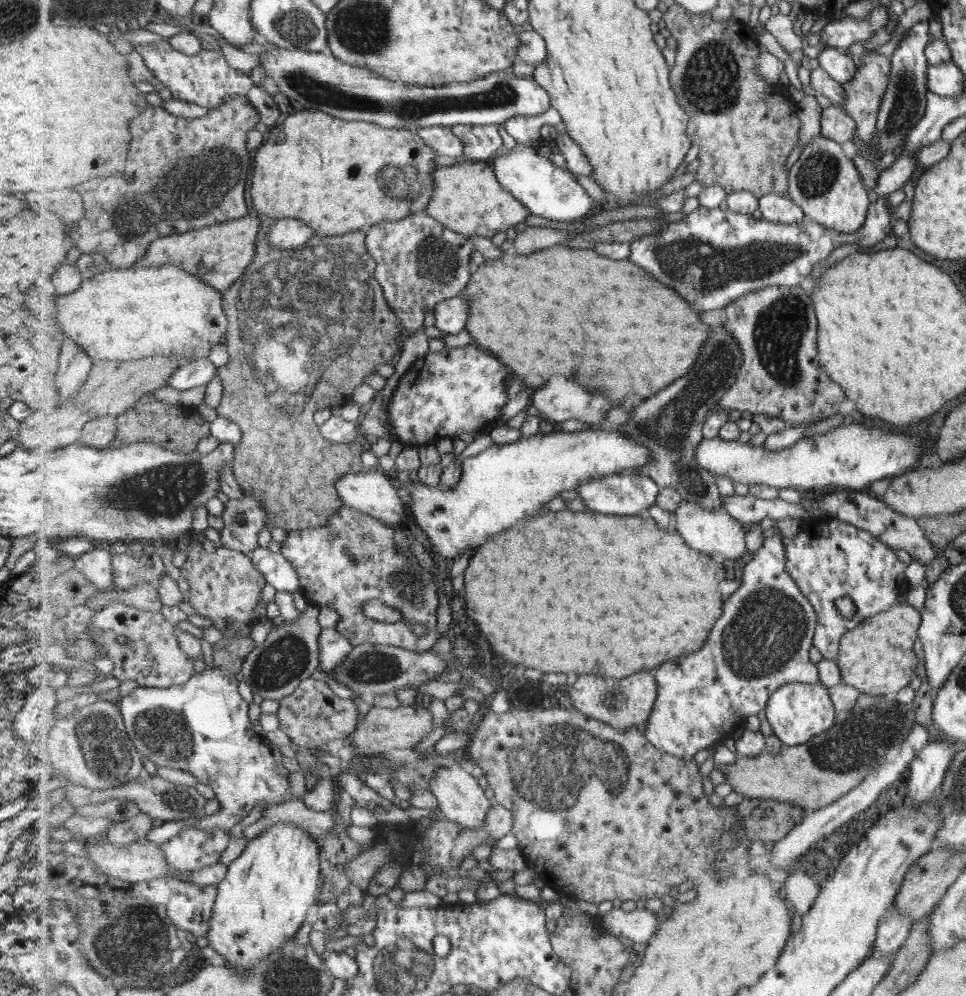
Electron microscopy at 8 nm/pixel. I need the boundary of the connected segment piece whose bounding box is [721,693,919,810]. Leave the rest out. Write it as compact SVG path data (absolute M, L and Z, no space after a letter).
M863 693L856 702L855 708L837 712L835 726L830 731L814 737L805 744L785 746L783 751L775 756L766 750L756 757L739 756L735 764L723 766L721 769L725 773L726 783L744 798L775 799L793 805L802 805L807 810L819 810L833 804L861 785L881 761L884 752L901 744L915 724L919 724L919 716L915 716L915 708L911 708L911 703L899 703L899 700L894 700L892 696L881 697Z

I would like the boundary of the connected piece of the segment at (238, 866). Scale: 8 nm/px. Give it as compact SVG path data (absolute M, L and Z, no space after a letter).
M268 824L265 830L248 841L242 853L228 866L225 880L218 886L218 898L211 917L211 930L205 936L208 946L224 957L226 964L239 968L239 972L249 972L273 952L285 948L291 938L303 928L309 908L317 904L319 888L322 886L319 868L319 847L316 838L308 835L309 830L297 824Z

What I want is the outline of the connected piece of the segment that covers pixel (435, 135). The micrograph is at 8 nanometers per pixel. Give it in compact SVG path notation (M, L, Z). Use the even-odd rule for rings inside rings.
M435 125L417 130L426 144L436 151L439 156L460 157L464 155L466 145L455 135L451 127Z

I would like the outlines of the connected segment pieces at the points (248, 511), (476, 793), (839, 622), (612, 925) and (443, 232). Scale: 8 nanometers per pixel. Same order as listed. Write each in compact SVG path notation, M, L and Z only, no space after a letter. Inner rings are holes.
M243 492L243 498L224 504L225 528L220 531L223 546L250 554L262 545L261 531L267 527L267 510L261 500Z
M451 760L451 764L439 768L434 773L434 779L431 779L430 792L436 797L438 807L445 814L446 818L451 819L469 827L469 829L483 827L487 821L487 813L491 808L490 791L483 790L473 774L469 774L459 762Z
M832 518L827 524L807 524L805 532L798 532L789 538L783 537L783 542L787 546L787 574L794 577L803 594L810 600L813 610L817 612L813 647L818 650L822 659L837 660L842 637L847 632L858 628L863 621L889 609L889 606L895 602L895 598L899 596L899 592L907 588L907 582L901 574L905 566L897 562L897 556L887 548L887 545L866 529L857 528L841 519ZM841 596L850 597L857 607L855 616L851 619L843 618L835 608L835 600Z
M619 907L600 917L603 928L618 936L626 936L633 942L649 945L657 934L661 921L657 923L653 913L649 913L646 909L624 911L622 907Z
M427 210L407 216L403 220L384 221L372 226L367 232L367 248L378 265L376 277L382 286L387 302L395 310L395 314L399 316L399 321L405 328L416 332L423 328L423 322L427 318L425 310L433 313L437 304L451 298L461 297L461 292L467 289L472 278L471 256L476 249L475 243L471 241L470 236L455 232L454 229L448 229L446 225L431 217ZM431 236L435 240L441 240L445 246L453 246L451 250L459 258L459 270L457 270L457 276L453 278L451 284L443 284L439 280L425 282L423 276L419 274L419 267L421 266L419 250L423 248L423 244Z

